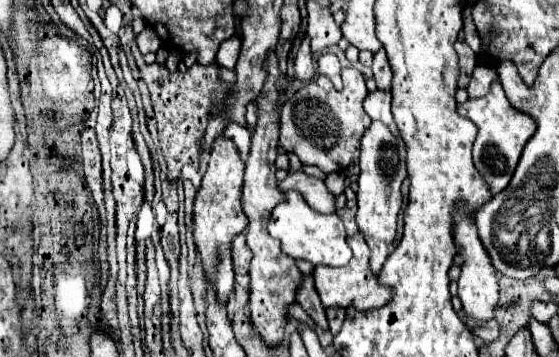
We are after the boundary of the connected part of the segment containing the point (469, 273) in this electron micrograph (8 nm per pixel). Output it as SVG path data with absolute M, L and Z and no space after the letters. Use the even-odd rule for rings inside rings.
M458 209L454 213L454 237L456 237L456 243L460 245L460 255L464 259L462 275L458 279L458 297L462 299L464 313L476 321L490 321L498 305L498 277L490 263L488 253L482 247L482 241L478 239L476 225L464 209Z

